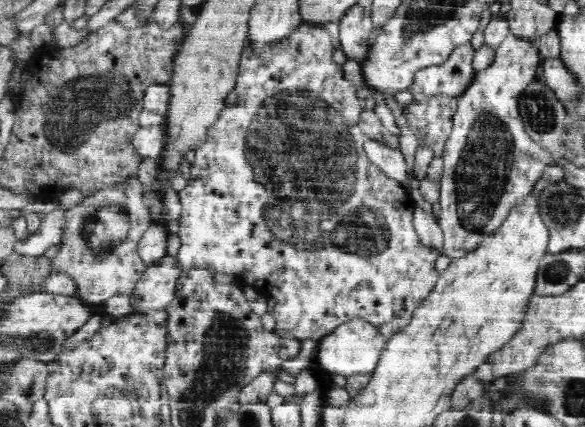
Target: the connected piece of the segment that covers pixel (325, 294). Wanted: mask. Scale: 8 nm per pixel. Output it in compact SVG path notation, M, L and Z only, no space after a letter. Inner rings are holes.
M302 18L301 22L283 38L269 40L263 46L256 46L249 39L243 46L239 62L239 72L233 86L235 103L224 105L217 119L206 127L204 140L196 142L193 146L195 156L191 162L191 171L187 186L179 190L179 202L181 203L181 215L178 218L178 236L181 241L179 253L176 258L176 266L179 274L191 272L191 270L216 270L230 275L242 284L253 285L274 303L272 312L276 318L276 327L290 330L294 336L303 341L306 338L319 340L325 334L329 334L339 324L352 318L359 317L379 329L387 338L395 332L407 326L411 320L413 311L421 304L424 298L433 290L440 272L435 269L434 263L440 256L428 246L423 245L415 232L412 223L412 214L416 206L412 196L406 192L395 178L387 176L379 166L372 165L364 153L365 137L359 130L360 114L363 112L364 101L357 96L356 87L351 85L343 75L340 64L333 61L332 54L335 50L333 38L324 24L309 22ZM353 210L371 210L375 218L343 218L343 214L351 214ZM383 222L387 222L387 228L391 232L391 238L387 240L383 230Z

